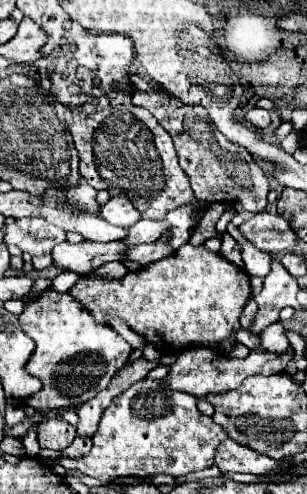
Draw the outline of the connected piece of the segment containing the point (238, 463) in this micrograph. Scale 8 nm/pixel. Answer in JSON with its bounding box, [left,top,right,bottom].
[215,438,281,474]

